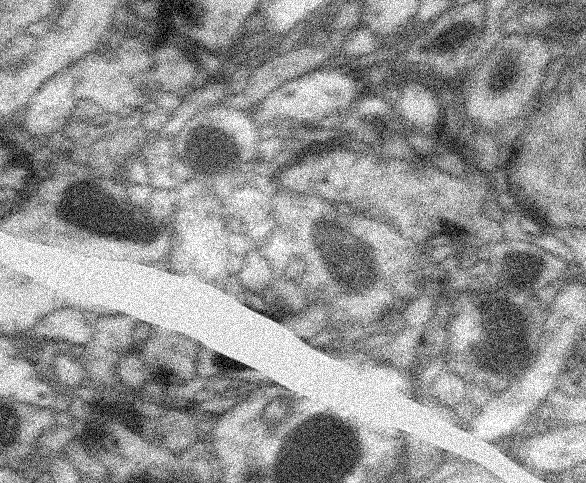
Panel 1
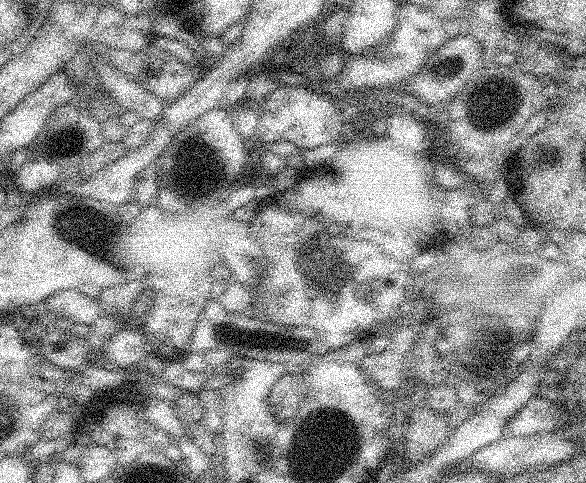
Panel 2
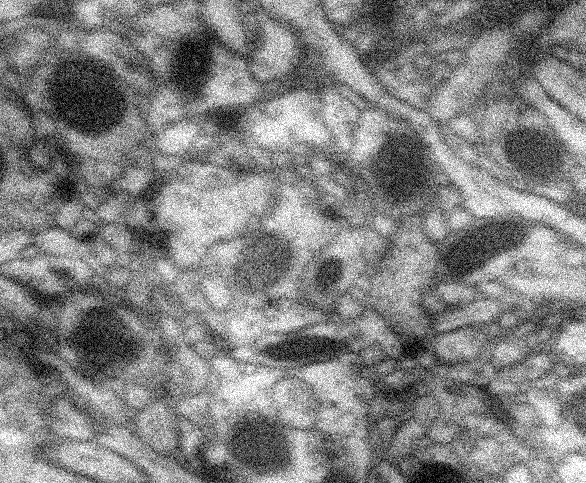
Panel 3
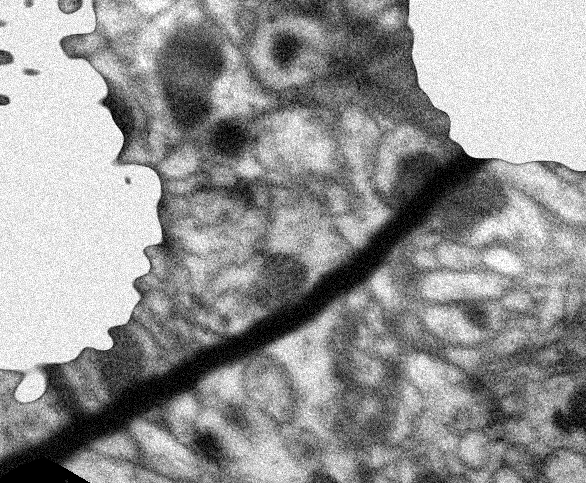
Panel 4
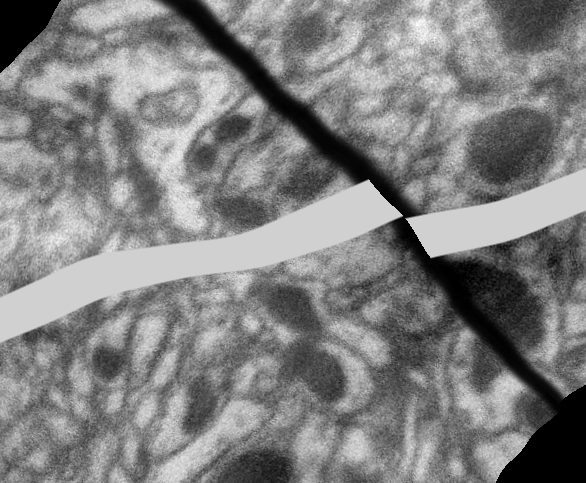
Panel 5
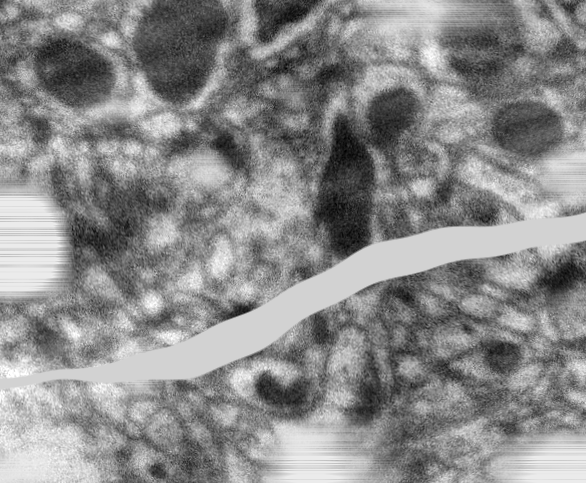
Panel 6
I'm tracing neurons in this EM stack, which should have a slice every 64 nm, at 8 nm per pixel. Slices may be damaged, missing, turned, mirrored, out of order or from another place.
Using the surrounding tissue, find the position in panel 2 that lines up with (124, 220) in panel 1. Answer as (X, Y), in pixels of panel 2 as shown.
(108, 240)

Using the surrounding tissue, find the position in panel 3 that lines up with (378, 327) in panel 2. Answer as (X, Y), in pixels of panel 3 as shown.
(203, 333)

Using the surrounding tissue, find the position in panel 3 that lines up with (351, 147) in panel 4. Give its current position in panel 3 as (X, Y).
(335, 125)

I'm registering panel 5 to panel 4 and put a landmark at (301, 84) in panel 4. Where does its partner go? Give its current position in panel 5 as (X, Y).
(454, 344)

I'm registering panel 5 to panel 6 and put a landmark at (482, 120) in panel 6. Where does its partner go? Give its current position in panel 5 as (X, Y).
(280, 448)

